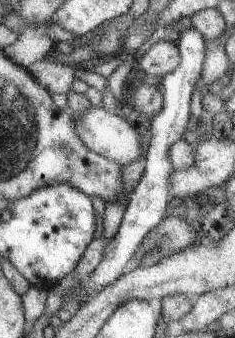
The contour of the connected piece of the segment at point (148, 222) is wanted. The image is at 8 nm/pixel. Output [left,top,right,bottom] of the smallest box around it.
[61,26,205,312]

